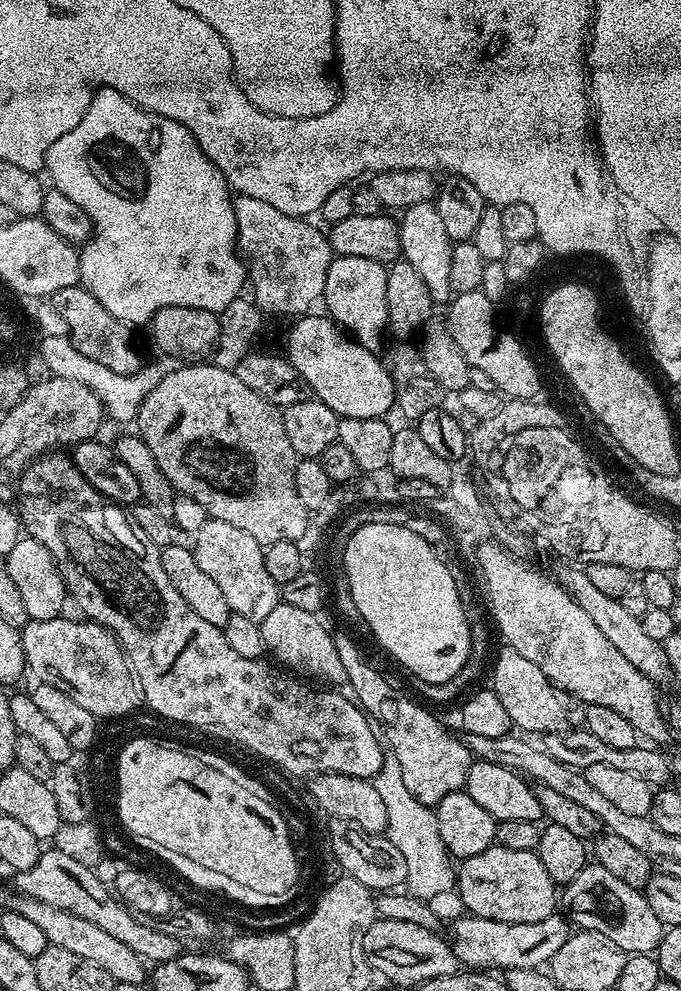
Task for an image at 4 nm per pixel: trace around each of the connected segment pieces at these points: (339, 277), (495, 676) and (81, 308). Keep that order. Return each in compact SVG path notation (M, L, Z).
M336 256L326 272L326 286L322 297L327 315L335 320L349 336L355 338L366 350L379 353L380 343L388 328L388 307L386 306L387 267L370 258Z
M507 646L501 647L501 649L496 656L496 665L492 668L490 687L498 694L502 706L506 709L506 714L510 714L513 725L524 734L568 731L570 725L566 706L562 706L562 695L548 681L546 674L542 674L542 670L538 670L538 666L534 666L534 662L522 658L522 654L518 654L518 650Z
M83 285L58 290L49 297L49 300L58 310L58 314L65 319L69 336L82 354L122 375L132 374L141 367L142 359L136 352L133 340L130 339L131 327L114 318L110 310L107 310L106 306Z

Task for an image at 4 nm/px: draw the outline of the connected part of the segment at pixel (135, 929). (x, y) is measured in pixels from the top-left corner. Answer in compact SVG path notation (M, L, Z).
M55 846L41 851L38 862L30 866L30 870L15 873L14 888L17 893L34 898L38 902L46 902L46 906L58 906L58 910L66 910L70 914L78 914L78 918L86 918L86 922L94 922L101 930L106 930L113 938L119 938L123 944L130 946L140 959L153 965L173 960L181 955L182 941L163 931L161 927L146 926L137 913L114 895L113 889L107 888L100 881L93 869L82 866L75 858L62 854Z

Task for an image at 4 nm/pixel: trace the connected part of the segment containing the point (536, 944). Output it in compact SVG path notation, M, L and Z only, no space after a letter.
M555 912L548 918L532 923L496 922L481 916L465 914L453 921L450 942L457 961L470 970L505 970L537 968L547 965L572 933L571 923Z

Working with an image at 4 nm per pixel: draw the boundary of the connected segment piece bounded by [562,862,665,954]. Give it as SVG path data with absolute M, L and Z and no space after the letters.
M599 862L589 863L587 868L574 878L562 892L562 900L576 911L576 920L586 932L597 932L606 937L614 946L629 954L655 953L661 938L664 937L664 924L658 922L650 902L641 889L626 886L622 878L614 878Z

